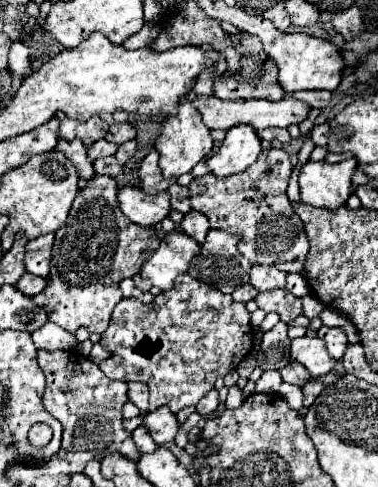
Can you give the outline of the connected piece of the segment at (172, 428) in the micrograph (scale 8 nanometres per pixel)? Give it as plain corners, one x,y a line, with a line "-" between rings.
159,407
157,411
147,413
143,425
149,429
151,437
159,445
173,441
179,433
179,427
181,427
181,423
177,421
177,415
171,413
171,409
167,409
167,407

